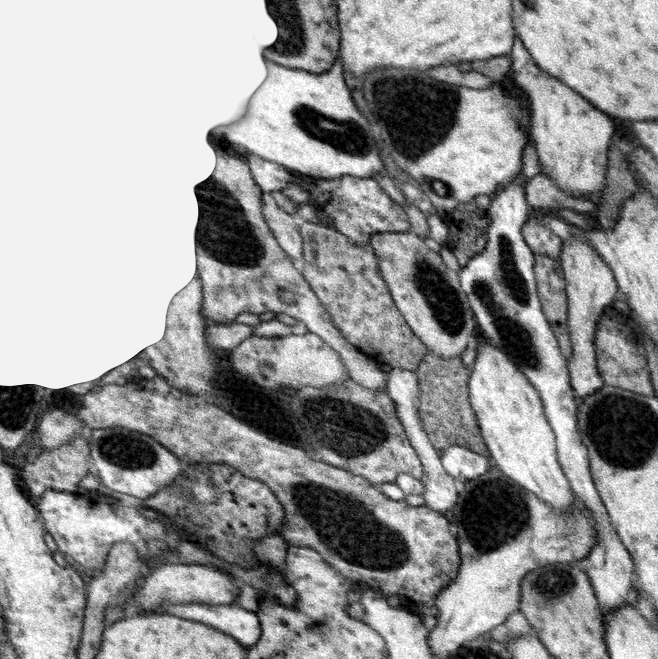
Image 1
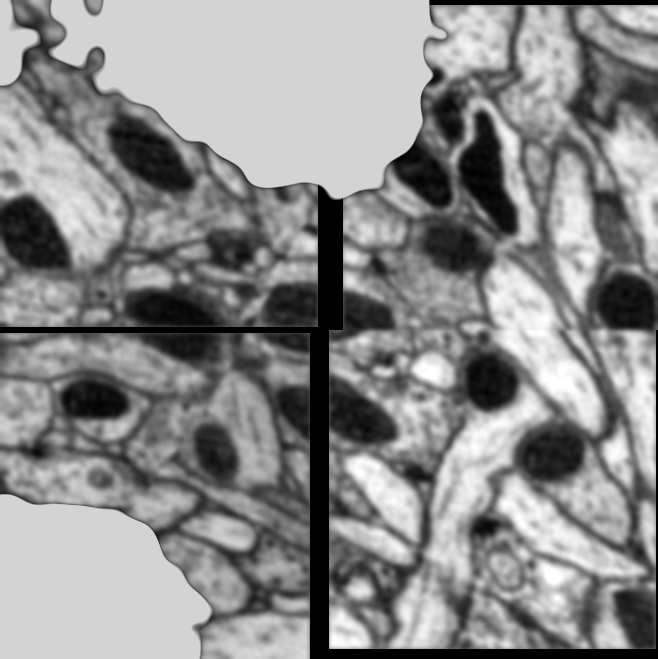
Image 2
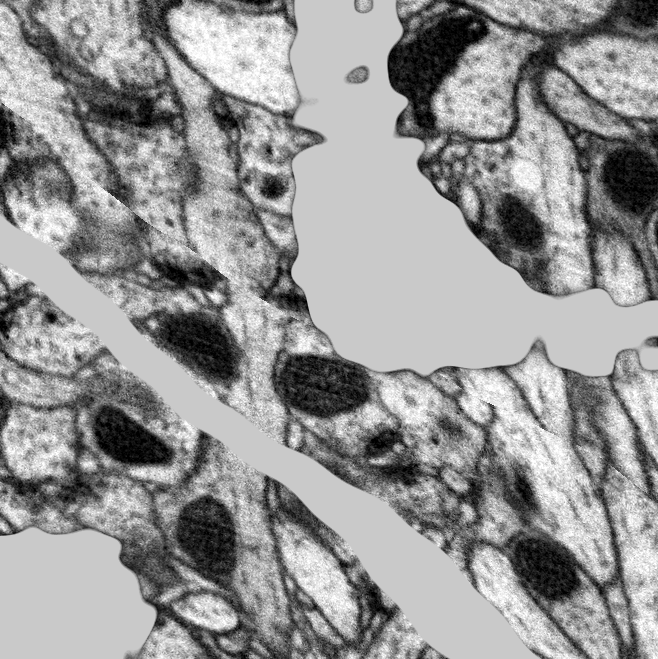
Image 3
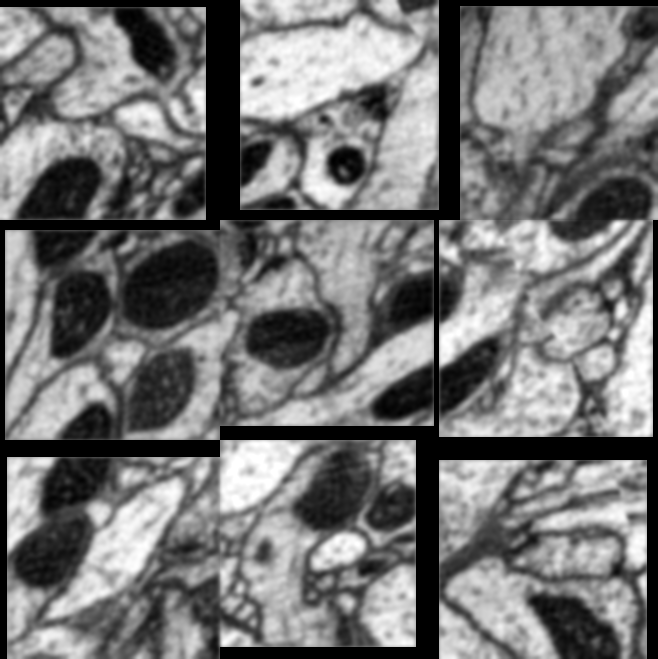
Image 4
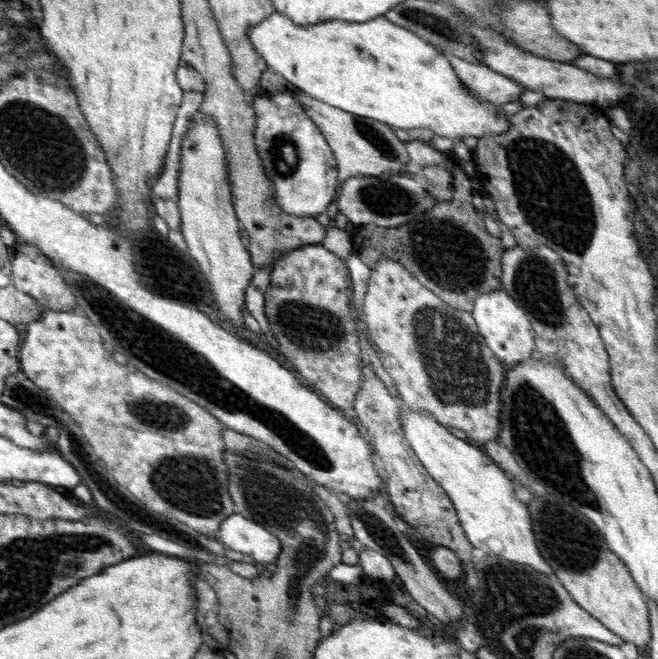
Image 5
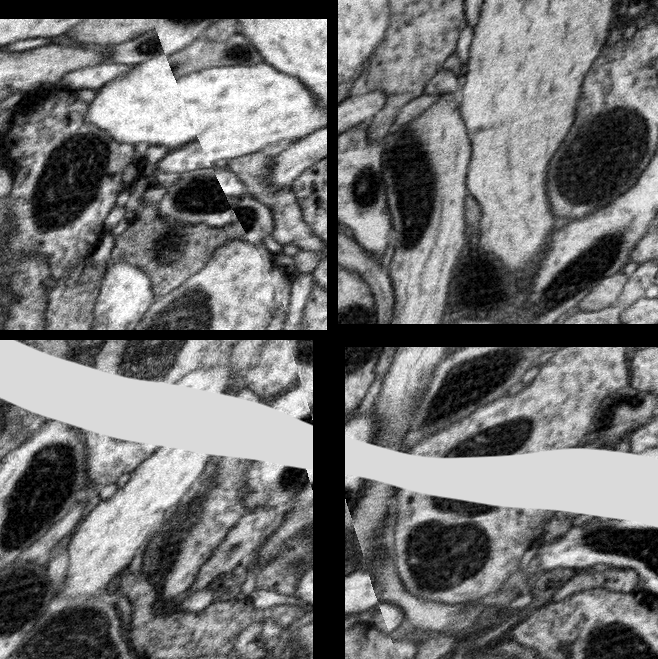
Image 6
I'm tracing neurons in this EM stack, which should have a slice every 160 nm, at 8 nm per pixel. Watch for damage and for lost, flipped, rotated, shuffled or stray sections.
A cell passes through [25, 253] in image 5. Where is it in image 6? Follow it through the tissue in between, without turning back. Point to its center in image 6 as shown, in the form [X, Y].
[609, 289]

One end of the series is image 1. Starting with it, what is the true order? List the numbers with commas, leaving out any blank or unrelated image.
1, 2, 3, 4, 5, 6

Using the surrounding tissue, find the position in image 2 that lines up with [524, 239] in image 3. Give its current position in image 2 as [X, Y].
[550, 167]

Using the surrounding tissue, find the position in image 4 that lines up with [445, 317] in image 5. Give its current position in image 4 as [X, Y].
[172, 345]

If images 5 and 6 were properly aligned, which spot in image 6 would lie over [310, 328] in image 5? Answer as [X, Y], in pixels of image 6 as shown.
[305, 348]

